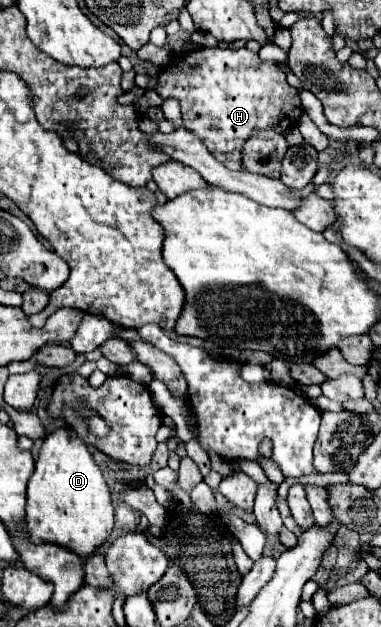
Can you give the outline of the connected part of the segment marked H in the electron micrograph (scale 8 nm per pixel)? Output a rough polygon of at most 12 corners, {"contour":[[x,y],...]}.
{"contour":[[246,48],[174,54],[156,92],[228,170],[256,130],[304,112],[286,72]]}

